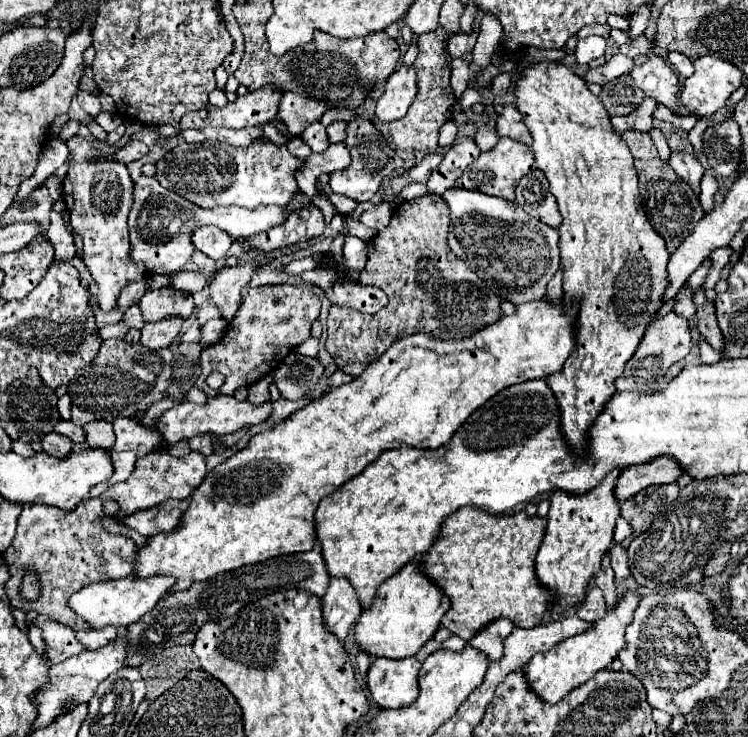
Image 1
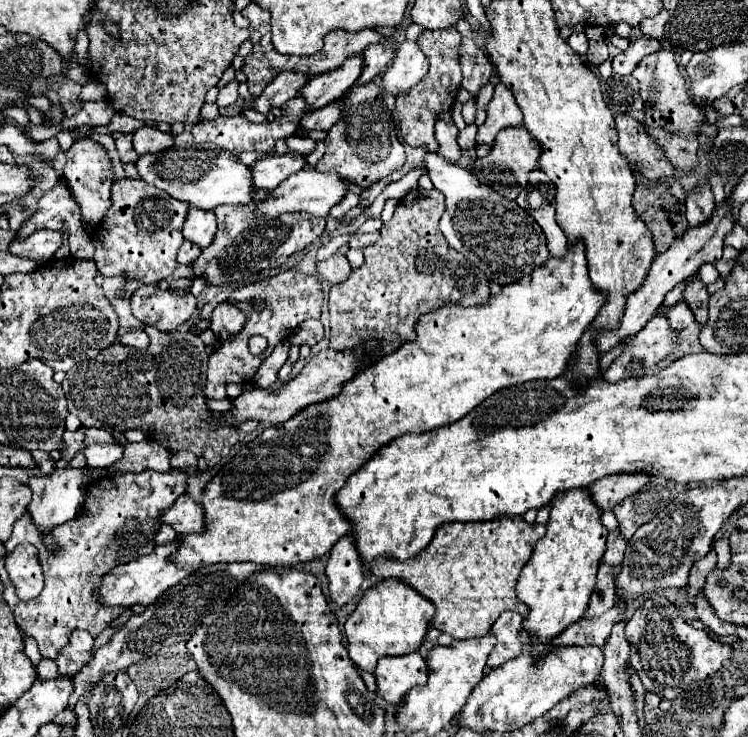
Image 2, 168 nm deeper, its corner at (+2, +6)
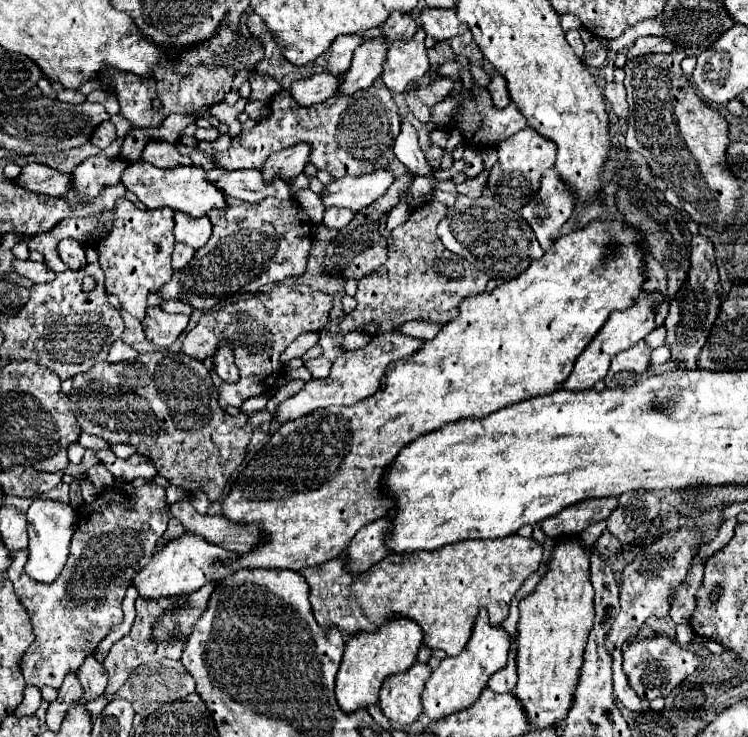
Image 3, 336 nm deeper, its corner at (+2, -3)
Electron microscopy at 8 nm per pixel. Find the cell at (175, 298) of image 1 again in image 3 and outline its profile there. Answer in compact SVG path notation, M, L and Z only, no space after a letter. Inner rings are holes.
M149 308L145 316L145 336L159 348L169 348L185 330L189 316L165 314L161 308Z

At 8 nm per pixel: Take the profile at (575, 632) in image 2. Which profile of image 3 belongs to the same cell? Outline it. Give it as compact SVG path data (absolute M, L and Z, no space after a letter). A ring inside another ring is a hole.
M679 528L677 532L671 532L671 534L667 532L657 542L653 542L651 546L641 548L641 552L635 556L635 560L623 572L621 612L619 612L617 620L613 622L613 626L605 638L605 646L607 646L609 654L613 656L613 690L615 690L615 696L619 698L619 702L627 710L639 710L639 712L647 710L647 702L637 698L635 692L627 686L627 676L621 668L621 644L627 638L635 636L649 616L663 618L669 614L669 606L671 606L669 594L687 576L687 568L689 568L695 552L697 552L697 546L699 546L699 538L697 538L695 530Z

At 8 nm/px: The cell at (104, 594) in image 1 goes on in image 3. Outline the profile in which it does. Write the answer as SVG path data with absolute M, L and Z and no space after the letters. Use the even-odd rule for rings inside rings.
M183 534L181 538L171 540L163 550L159 550L151 558L151 564L147 564L143 570L137 572L133 584L137 586L139 596L143 598L191 594L193 590L199 590L201 586L217 582L223 576L231 574L231 566L227 566L227 560L237 560L237 558L239 556L235 552L215 546L197 534Z

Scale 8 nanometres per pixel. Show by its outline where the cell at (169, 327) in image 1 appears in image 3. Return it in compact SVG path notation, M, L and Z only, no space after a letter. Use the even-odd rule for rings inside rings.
M117 340L117 342L113 342L113 346L109 348L109 354L107 354L107 362L111 362L111 364L117 364L117 362L127 362L127 360L133 360L133 358L137 358L139 354L129 346L129 344L125 344L123 340Z

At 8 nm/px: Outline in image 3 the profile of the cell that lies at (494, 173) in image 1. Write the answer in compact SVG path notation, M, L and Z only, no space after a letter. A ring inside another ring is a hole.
M529 126L519 130L505 142L501 142L497 146L499 160L493 166L493 170L489 174L489 184L487 184L489 190L493 192L493 198L501 200L501 202L505 200L505 206L509 210L521 210L537 194L543 172L555 164L555 152L557 152L555 142L549 138L545 140L541 134L533 132L533 128L529 128Z

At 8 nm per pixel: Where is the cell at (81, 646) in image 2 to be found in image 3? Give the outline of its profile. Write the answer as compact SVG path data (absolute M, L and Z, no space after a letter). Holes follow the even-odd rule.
M95 656L85 658L81 670L77 670L77 676L81 680L81 686L85 690L83 702L93 702L95 698L105 696L105 686L107 686L107 672L103 668L103 662L99 662Z

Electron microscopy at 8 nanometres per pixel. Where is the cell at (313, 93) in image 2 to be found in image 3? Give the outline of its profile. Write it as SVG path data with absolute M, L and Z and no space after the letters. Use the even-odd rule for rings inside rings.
M385 36L363 40L363 44L355 50L351 68L343 74L341 90L343 94L353 94L355 90L363 90L371 86L383 70L387 58L387 40Z

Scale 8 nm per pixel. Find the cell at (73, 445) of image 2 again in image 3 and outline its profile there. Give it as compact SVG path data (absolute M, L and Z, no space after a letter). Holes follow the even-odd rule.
M81 434L79 442L83 444L83 448L95 448L95 450L105 450L105 448L109 448L109 442L105 442L103 438L97 438L97 436Z

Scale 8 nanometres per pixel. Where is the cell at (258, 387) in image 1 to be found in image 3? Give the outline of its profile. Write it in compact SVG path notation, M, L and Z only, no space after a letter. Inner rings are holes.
M309 332L309 334L301 334L283 354L281 354L281 360L293 360L301 354L305 354L309 348L313 348L315 344L319 344L319 332Z

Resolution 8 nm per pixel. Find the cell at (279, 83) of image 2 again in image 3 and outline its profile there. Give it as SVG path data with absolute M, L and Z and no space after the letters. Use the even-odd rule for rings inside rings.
M315 74L313 78L305 78L299 82L293 82L293 98L301 106L313 106L319 104L331 96L337 94L341 86L341 76L333 74Z

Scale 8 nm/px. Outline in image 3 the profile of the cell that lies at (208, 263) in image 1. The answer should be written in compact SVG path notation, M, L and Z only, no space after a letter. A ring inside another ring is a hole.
M175 244L175 248L173 248L173 254L171 254L171 264L173 264L173 268L175 270L179 270L179 268L183 268L183 266L187 266L189 264L189 260L193 258L193 254L195 254L195 250L191 248L191 246L185 246L185 244Z

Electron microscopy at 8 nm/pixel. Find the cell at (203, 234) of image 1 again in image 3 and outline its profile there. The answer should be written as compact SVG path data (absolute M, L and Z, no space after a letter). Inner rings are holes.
M175 212L175 240L199 250L211 236L211 222L207 216L193 218L183 212Z

